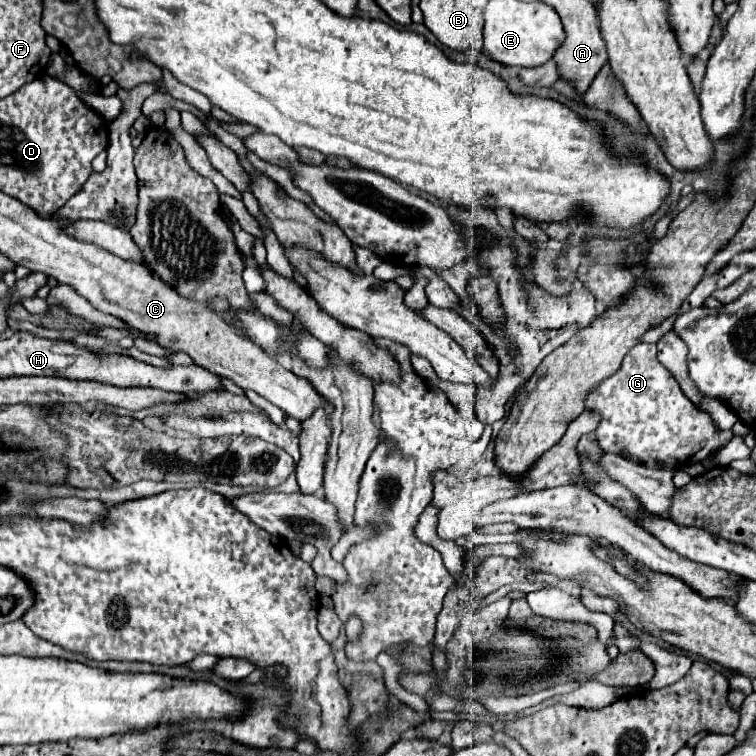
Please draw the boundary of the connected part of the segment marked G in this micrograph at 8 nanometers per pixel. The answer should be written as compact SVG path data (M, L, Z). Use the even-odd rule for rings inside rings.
M636 344L624 358L620 370L610 378L598 382L594 390L586 396L586 410L598 412L600 422L596 426L596 436L604 452L612 452L628 458L630 462L638 462L640 466L654 470L680 470L702 462L712 456L718 448L732 440L730 430L718 430L710 418L710 414L702 412L678 386L672 374L658 362L656 344Z

